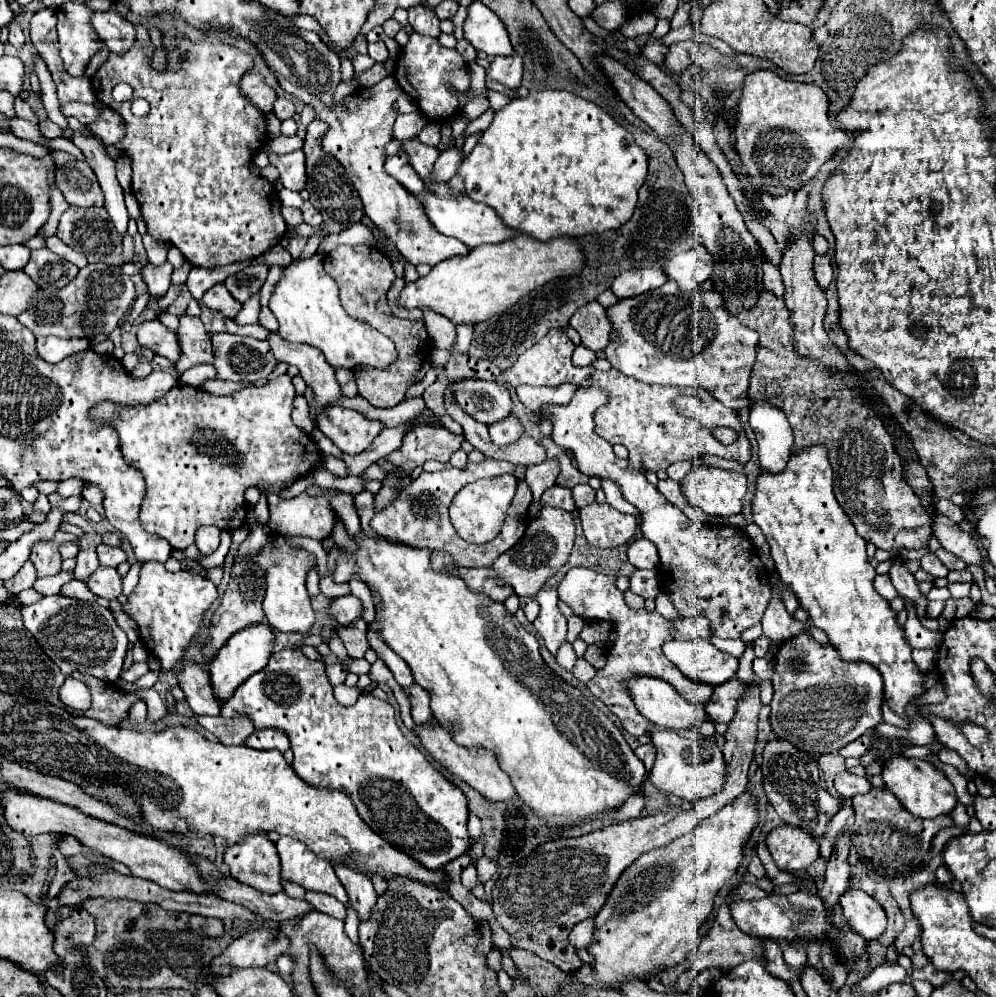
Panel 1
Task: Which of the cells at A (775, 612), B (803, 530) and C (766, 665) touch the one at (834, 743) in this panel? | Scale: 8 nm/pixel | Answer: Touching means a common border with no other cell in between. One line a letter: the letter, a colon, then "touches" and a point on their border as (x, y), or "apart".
A: touches (793, 636)
B: touches (864, 662)
C: touches (773, 668)

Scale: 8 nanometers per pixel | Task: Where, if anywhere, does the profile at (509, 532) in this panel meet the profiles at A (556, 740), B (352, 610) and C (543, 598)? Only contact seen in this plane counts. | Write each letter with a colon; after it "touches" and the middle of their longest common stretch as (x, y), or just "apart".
A: touches (407, 544)
B: apart
C: apart

